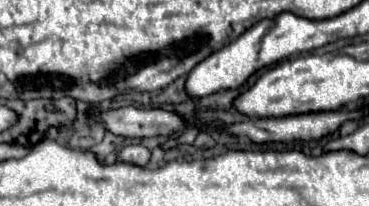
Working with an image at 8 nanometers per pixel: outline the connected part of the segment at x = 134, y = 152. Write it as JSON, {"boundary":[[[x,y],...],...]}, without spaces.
{"boundary":[[[127,145],[119,153],[119,161],[127,161],[127,163],[135,163],[135,165],[147,165],[149,157],[151,157],[151,151],[143,145]]]}

